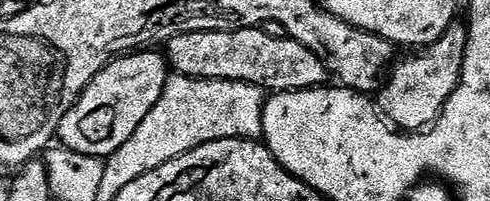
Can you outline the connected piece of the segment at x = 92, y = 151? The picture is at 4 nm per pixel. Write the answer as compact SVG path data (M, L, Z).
M148 48L143 52L128 52L117 56L102 68L102 72L98 72L98 76L94 76L94 80L90 80L90 84L80 94L80 99L70 108L70 112L66 112L60 125L58 138L64 148L82 153L83 156L105 160L133 136L142 120L146 119L150 110L158 104L170 77L167 57L163 53L155 54L154 51L155 49Z

